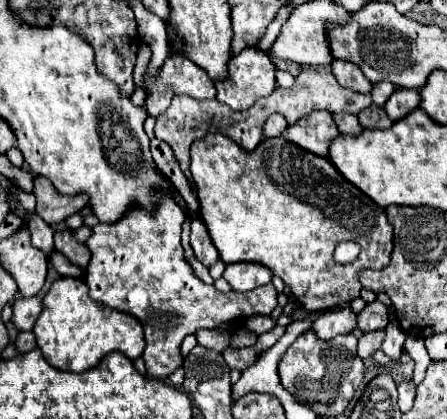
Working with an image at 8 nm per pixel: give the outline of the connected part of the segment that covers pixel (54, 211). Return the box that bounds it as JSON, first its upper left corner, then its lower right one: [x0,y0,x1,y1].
[34,176,88,224]

